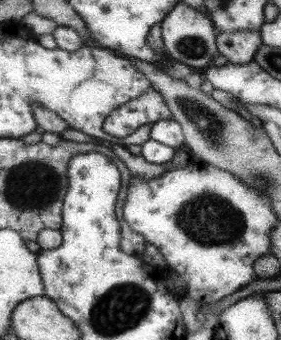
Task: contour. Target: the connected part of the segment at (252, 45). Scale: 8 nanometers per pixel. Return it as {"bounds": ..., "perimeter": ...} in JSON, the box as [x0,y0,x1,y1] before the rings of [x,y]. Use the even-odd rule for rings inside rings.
{"bounds":[219,29,263,64],"perimeter":[[[260,29],[254,31],[223,31],[219,37],[221,55],[228,63],[245,64],[253,61],[263,43]]]}

